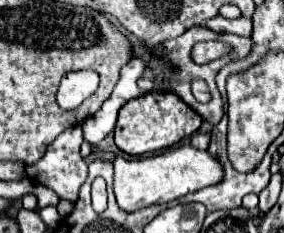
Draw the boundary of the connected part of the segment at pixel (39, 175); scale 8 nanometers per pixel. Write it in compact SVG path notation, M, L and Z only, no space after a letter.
M69 128L65 130L63 134L59 134L51 146L47 148L45 156L35 162L35 164L29 164L25 166L25 170L28 177L32 179L35 184L41 184L41 186L47 186L51 188L57 196L61 196L63 200L77 200L77 194L79 194L79 188L81 184L85 182L87 178L87 162L81 158L79 154L79 146L83 142L83 132L81 128Z

